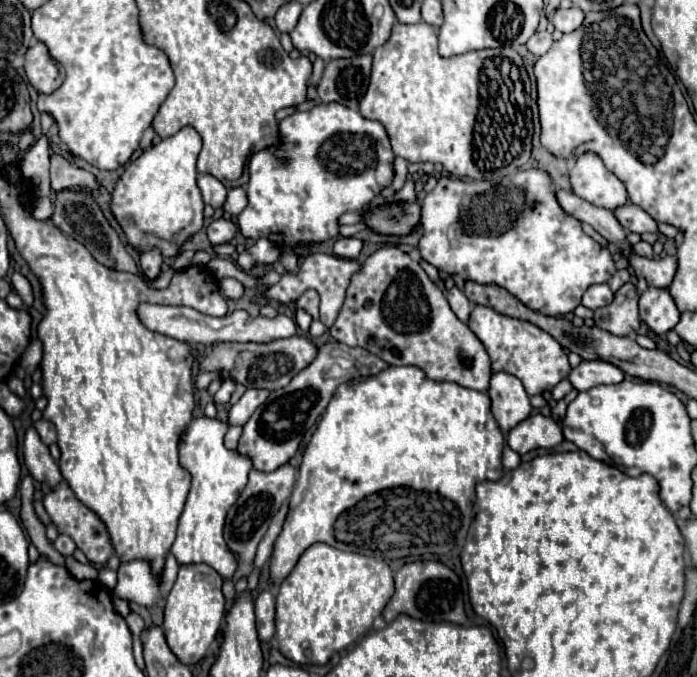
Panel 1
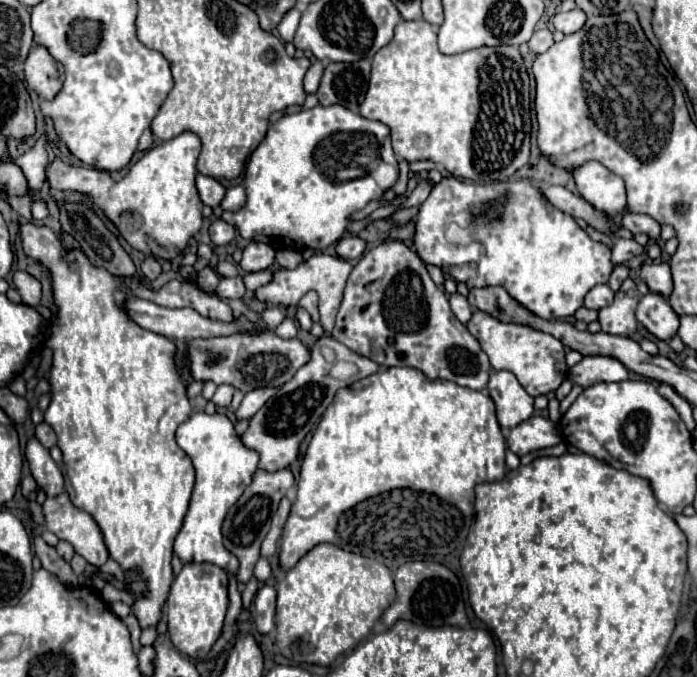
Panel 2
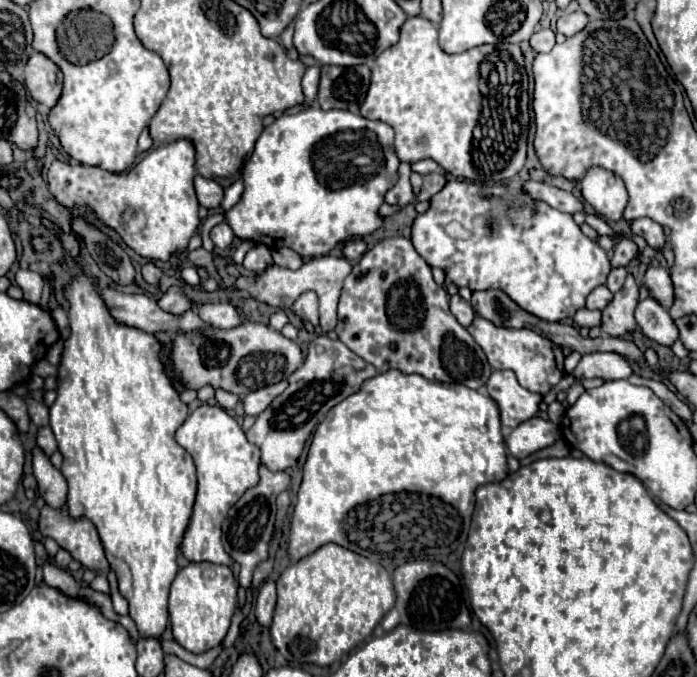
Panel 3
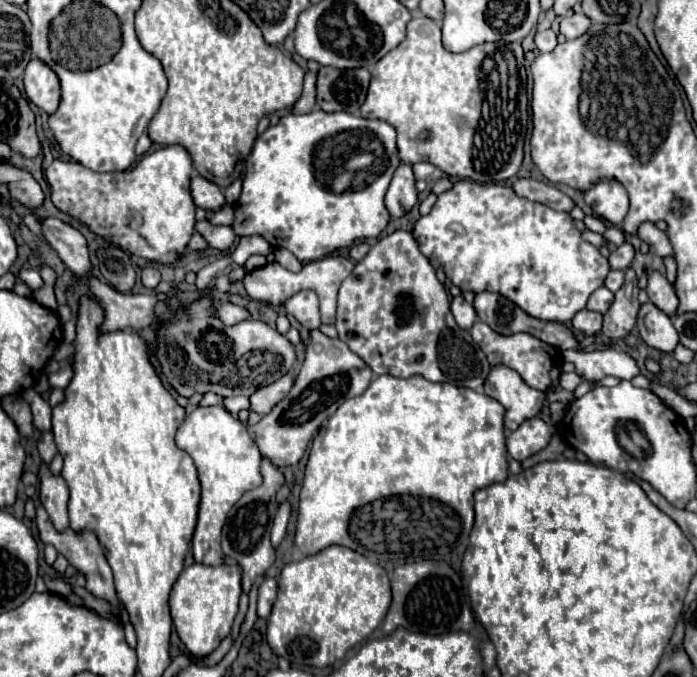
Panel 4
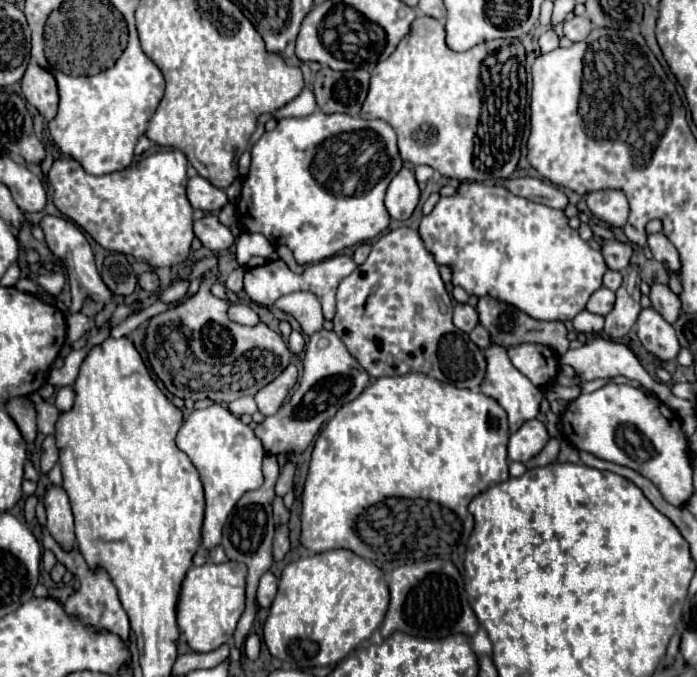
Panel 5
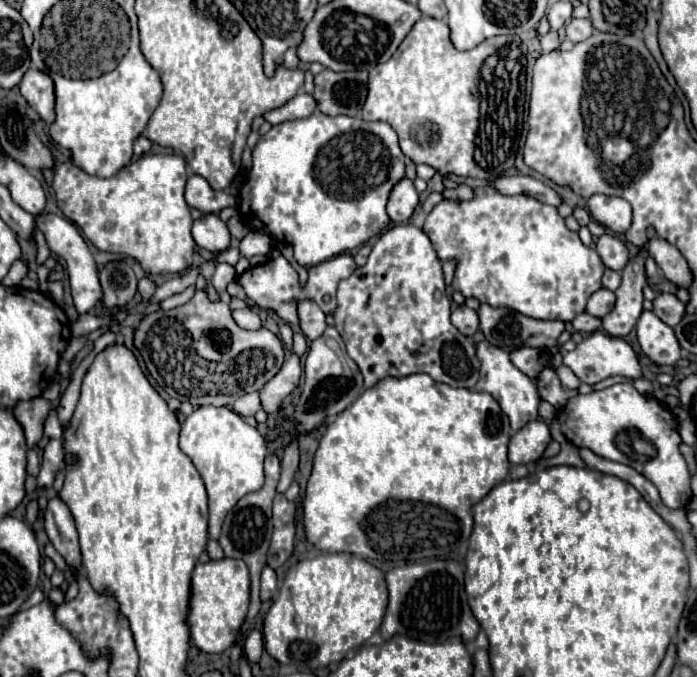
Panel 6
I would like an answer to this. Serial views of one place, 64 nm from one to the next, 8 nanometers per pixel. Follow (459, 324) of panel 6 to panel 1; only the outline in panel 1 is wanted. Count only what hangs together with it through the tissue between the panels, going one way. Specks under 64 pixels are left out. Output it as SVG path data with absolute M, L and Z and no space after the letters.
M454 286L452 290L448 290L448 302L450 302L452 312L454 312L462 322L468 322L470 312L472 312L472 304L468 302L468 298L466 298L456 286Z

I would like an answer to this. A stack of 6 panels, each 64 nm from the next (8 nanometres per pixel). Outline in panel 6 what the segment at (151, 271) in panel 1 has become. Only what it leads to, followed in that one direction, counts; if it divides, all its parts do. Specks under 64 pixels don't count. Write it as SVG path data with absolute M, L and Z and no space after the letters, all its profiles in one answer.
M142 278L142 280L138 282L138 292L140 292L142 300L146 302L146 300L150 300L150 298L154 296L154 292L156 292L156 284L154 284L152 280L148 280L148 278Z

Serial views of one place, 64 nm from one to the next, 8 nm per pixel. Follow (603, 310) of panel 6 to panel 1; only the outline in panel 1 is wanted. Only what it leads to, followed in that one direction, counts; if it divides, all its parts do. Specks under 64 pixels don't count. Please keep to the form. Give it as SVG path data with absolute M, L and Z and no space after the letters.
M594 284L592 288L588 288L588 292L584 294L582 298L582 304L590 310L596 310L596 308L602 308L606 304L612 302L612 290L608 284Z

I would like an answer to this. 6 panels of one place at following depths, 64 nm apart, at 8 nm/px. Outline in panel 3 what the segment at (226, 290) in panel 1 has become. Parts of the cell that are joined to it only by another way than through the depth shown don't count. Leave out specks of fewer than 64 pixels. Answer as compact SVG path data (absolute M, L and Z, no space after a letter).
M318 256L318 258L304 262L300 270L288 270L288 268L280 268L280 266L272 264L260 274L244 274L238 278L238 288L250 292L250 296L256 298L258 302L266 302L266 304L270 304L274 308L282 308L282 310L290 308L292 300L296 300L302 292L314 290L320 300L320 326L324 332L328 332L328 330L334 330L334 326L336 326L336 306L338 306L340 288L342 288L344 278L350 272L352 272L350 260L334 258L334 256Z

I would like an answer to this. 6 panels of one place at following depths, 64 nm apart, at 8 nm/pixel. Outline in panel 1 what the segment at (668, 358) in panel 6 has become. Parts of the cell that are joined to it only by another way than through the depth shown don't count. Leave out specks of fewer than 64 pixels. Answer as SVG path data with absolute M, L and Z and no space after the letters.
M649 286L640 295L640 318L652 332L656 332L658 336L666 336L666 332L670 332L678 324L680 312L674 306L668 290Z

